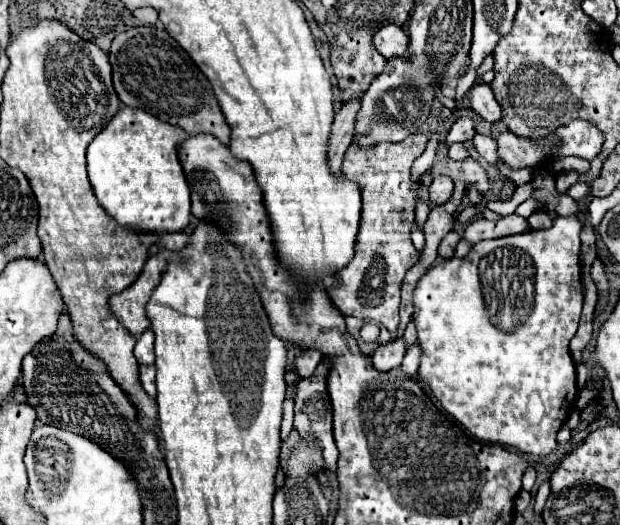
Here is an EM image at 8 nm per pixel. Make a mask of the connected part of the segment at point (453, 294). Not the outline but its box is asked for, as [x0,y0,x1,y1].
[413,217,583,455]

